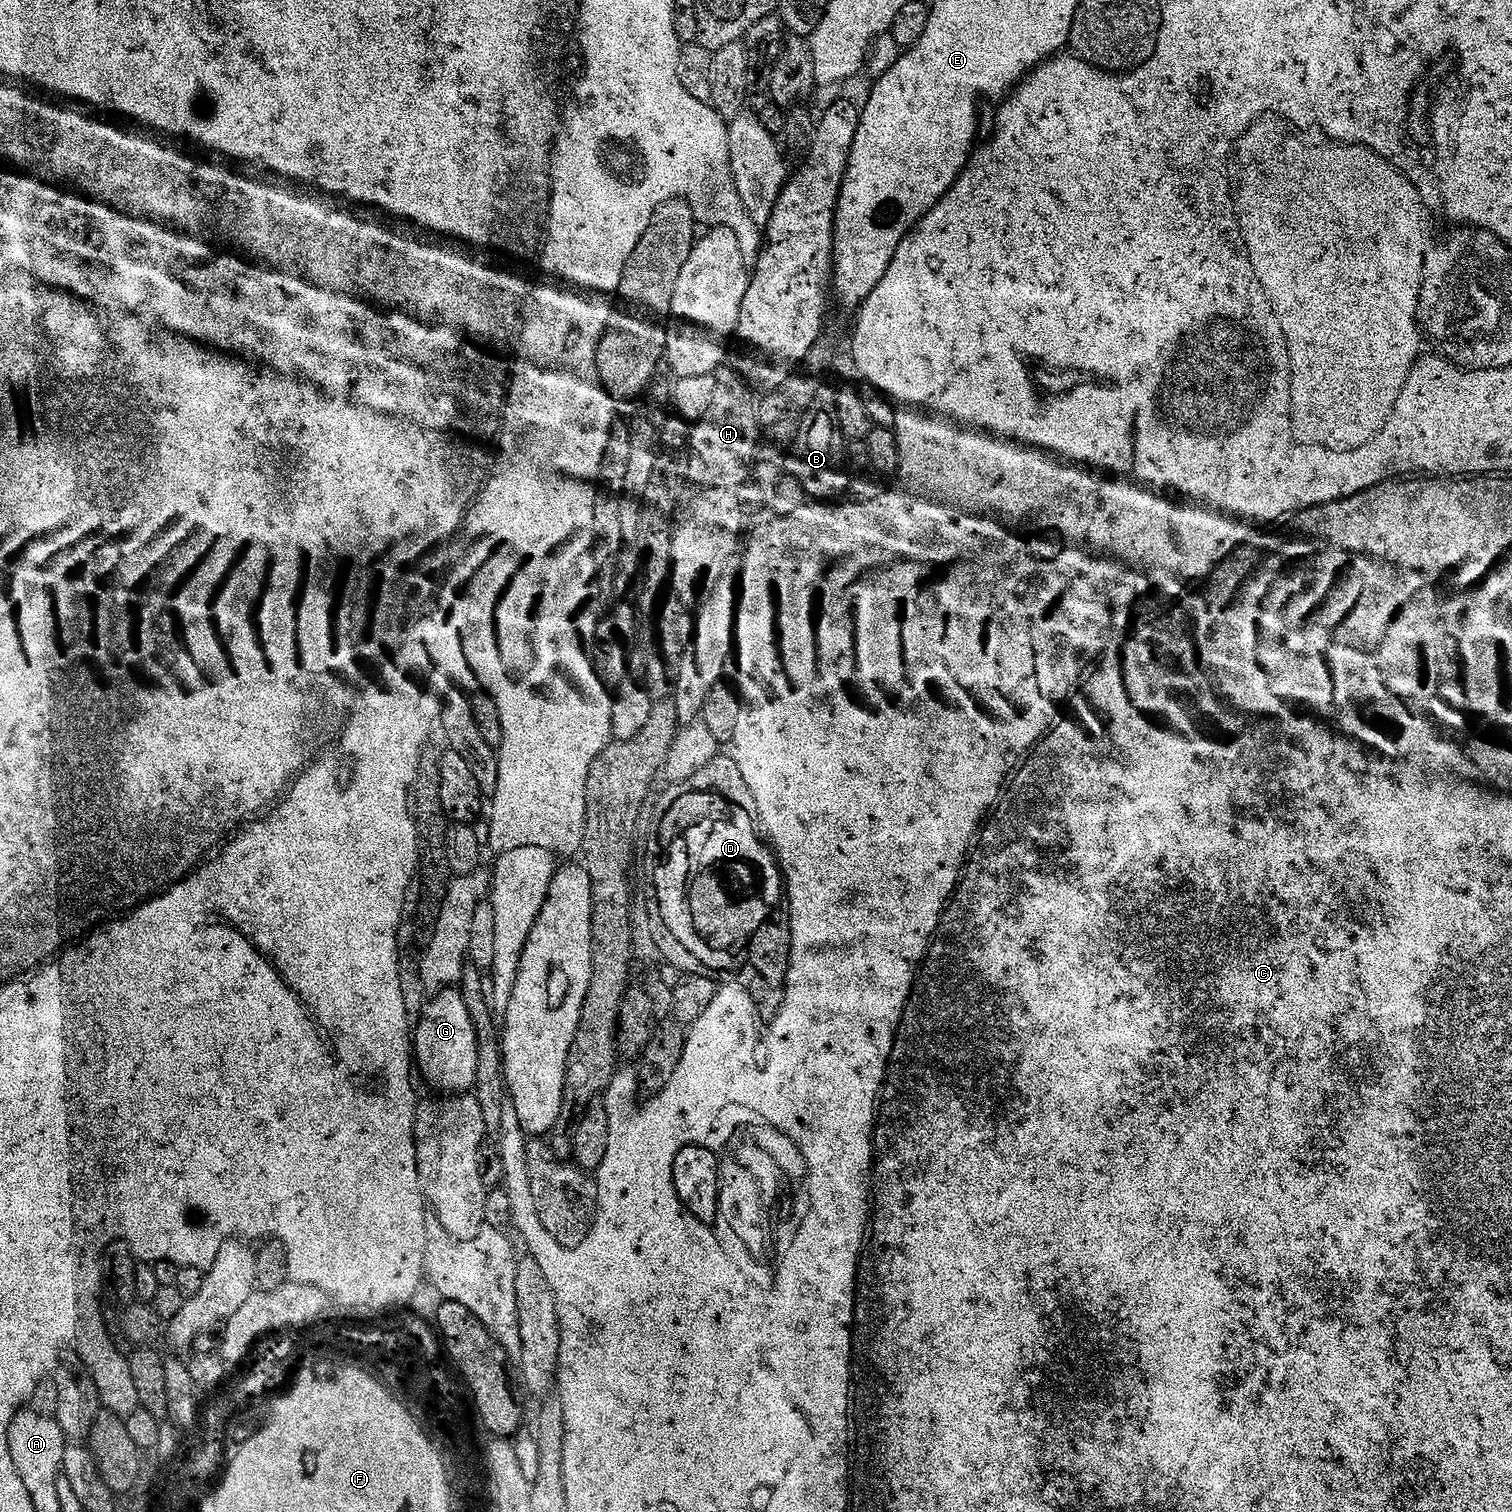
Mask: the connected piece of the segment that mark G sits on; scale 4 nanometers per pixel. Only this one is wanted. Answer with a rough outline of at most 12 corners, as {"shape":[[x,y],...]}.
{"shape":[[459,989],[429,1001],[413,1035],[430,1085],[471,1091],[477,1032]]}

